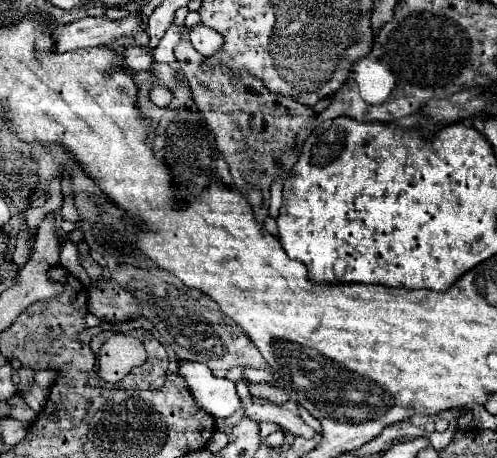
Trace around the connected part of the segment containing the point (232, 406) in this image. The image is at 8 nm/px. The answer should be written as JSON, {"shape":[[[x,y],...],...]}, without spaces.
{"shape":[[[181,361],[179,373],[187,379],[193,399],[213,417],[231,417],[241,409],[235,383],[225,377],[215,377],[203,363]]]}

